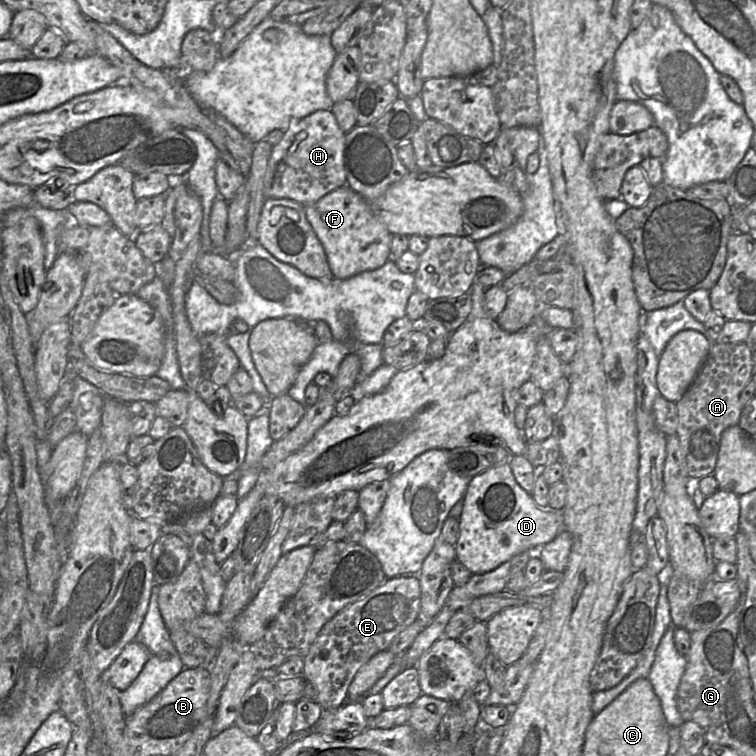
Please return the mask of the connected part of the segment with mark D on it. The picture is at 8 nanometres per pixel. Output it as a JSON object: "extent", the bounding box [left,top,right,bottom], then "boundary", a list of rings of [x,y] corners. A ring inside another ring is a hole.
{"extent":[456,461,564,574],"boundary":[[[509,461],[494,465],[472,477],[463,497],[456,560],[472,574],[494,570],[523,552],[536,552],[564,529],[561,510],[540,508],[515,480]]]}

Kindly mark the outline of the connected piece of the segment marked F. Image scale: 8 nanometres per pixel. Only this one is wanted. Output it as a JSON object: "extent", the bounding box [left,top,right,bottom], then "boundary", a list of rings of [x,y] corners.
{"extent":[305,185,391,279],"boundary":[[[348,185],[305,206],[306,218],[321,242],[335,278],[348,279],[383,266],[390,258],[391,234],[374,214],[369,202]]]}

